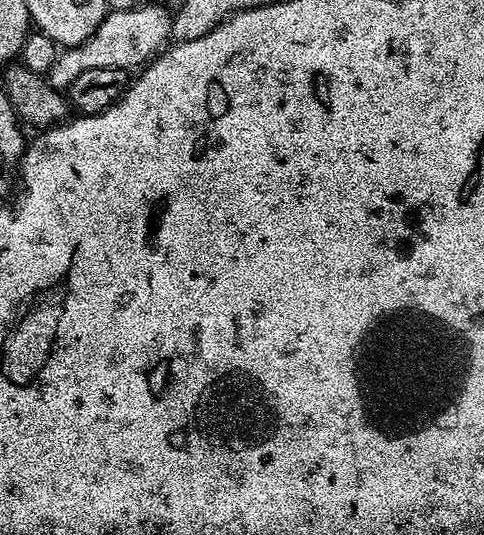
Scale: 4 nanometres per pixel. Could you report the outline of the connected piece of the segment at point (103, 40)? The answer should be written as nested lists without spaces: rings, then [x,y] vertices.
[[[144,4],[141,8],[133,6],[109,11],[98,30],[94,30],[94,34],[86,38],[86,42],[57,51],[54,66],[46,73],[47,82],[57,90],[67,90],[74,82],[74,78],[78,78],[78,74],[86,74],[86,70],[139,69],[149,63],[169,43],[172,35],[172,18],[173,13],[167,12],[160,4]]]

